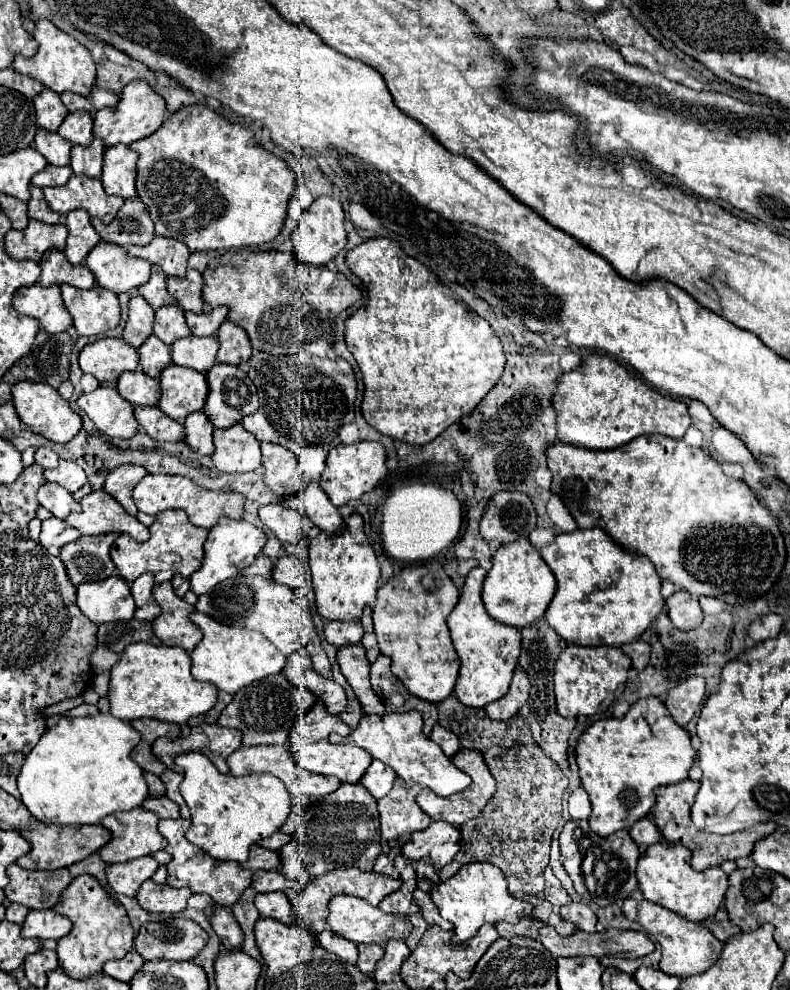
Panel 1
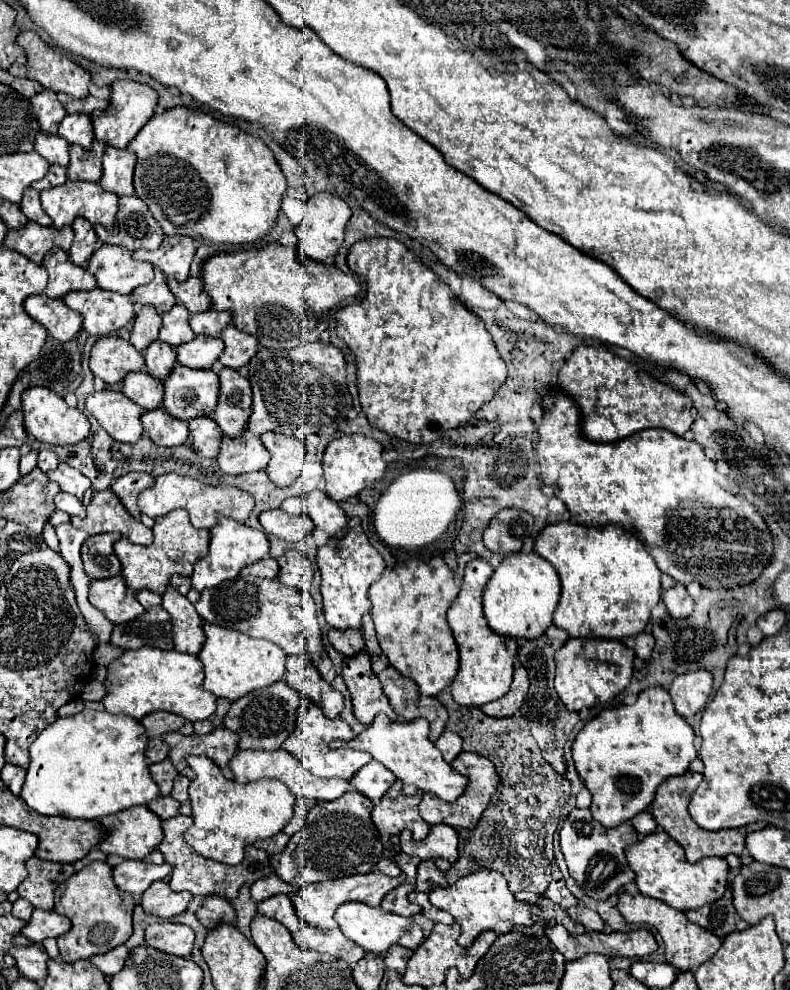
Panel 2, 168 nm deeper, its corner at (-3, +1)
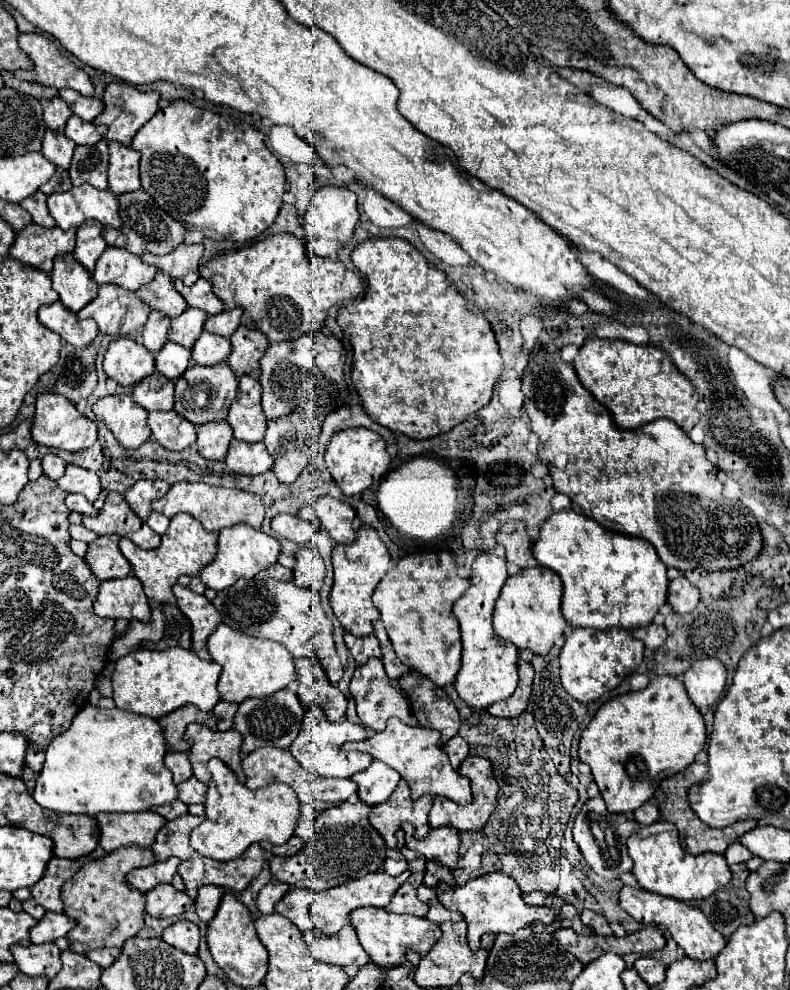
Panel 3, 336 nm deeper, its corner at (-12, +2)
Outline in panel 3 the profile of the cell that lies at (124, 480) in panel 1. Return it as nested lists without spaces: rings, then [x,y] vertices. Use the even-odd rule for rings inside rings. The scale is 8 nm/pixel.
[[[137,481],[127,493],[125,499],[129,503],[129,507],[143,519],[147,521],[147,517],[151,515],[151,501],[163,497],[163,493],[169,491],[169,483],[167,481]]]

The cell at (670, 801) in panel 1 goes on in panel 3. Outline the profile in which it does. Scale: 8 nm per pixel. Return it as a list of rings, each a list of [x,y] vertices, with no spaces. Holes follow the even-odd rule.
[[[695,761],[695,763],[691,763],[687,769],[683,769],[681,773],[677,773],[677,775],[673,775],[673,777],[669,777],[669,779],[663,779],[663,781],[661,781],[661,787],[659,787],[659,791],[661,791],[661,795],[663,795],[663,797],[661,797],[661,807],[659,807],[659,809],[661,809],[661,817],[677,827],[677,831],[679,831],[679,841],[681,841],[683,849],[685,849],[687,853],[691,853],[691,855],[699,855],[699,853],[705,853],[705,851],[723,853],[731,843],[739,841],[739,837],[741,837],[743,833],[751,831],[751,829],[757,825],[757,821],[747,819],[747,821],[739,821],[739,823],[735,823],[735,825],[731,825],[731,827],[725,827],[725,829],[711,829],[711,827],[707,827],[703,821],[699,821],[697,815],[693,813],[693,809],[687,805],[687,789],[689,789],[691,785],[695,785],[695,783],[701,783],[701,781],[705,779],[705,775],[707,775],[707,765],[701,765],[701,763]]]

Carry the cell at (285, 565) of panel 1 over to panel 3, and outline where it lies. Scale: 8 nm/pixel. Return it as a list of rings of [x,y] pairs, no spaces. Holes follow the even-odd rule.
[[[309,545],[297,551],[295,555],[295,569],[293,569],[293,583],[299,587],[313,589],[319,593],[323,579],[325,579],[325,563],[317,551],[317,547]]]

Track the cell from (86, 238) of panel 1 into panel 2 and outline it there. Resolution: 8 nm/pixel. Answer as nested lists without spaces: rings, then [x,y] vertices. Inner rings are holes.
[[[78,216],[78,218],[74,220],[72,230],[74,230],[74,244],[72,244],[72,248],[68,250],[68,256],[70,256],[70,260],[72,260],[76,266],[86,268],[90,256],[92,256],[94,250],[98,248],[98,236],[96,236],[96,232],[94,232],[94,226],[92,226],[86,218],[82,218],[82,216]]]

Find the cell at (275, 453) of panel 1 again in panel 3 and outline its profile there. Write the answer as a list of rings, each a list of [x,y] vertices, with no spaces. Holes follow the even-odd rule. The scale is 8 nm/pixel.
[[[289,413],[285,417],[273,419],[267,423],[265,431],[265,447],[271,453],[275,465],[273,471],[279,481],[291,483],[299,477],[299,473],[307,467],[307,463],[315,457],[317,453],[317,439],[321,435],[321,423],[317,417],[305,417],[301,413]]]

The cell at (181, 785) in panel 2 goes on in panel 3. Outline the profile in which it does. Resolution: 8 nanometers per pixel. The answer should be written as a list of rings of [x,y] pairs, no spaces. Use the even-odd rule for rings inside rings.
[[[191,777],[183,783],[177,785],[179,787],[179,799],[183,803],[205,803],[205,795],[207,795],[207,785],[201,783],[197,777]]]

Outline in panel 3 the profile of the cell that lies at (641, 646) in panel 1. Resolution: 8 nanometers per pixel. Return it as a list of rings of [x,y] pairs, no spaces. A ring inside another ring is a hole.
[[[651,623],[651,625],[647,625],[647,627],[635,629],[635,631],[633,631],[633,637],[639,639],[639,641],[643,641],[645,647],[649,647],[649,649],[657,649],[657,647],[661,647],[661,645],[665,643],[667,631],[665,631],[663,625]]]

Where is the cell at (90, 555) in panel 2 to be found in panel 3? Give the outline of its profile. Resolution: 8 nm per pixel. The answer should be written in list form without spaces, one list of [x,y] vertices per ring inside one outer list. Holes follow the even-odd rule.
[[[103,535],[89,545],[85,561],[89,563],[93,575],[99,581],[121,579],[131,573],[129,561],[121,555],[117,543],[119,543],[117,535]]]

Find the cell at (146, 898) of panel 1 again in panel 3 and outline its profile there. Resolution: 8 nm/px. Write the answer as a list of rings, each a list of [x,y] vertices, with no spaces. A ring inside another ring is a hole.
[[[159,885],[159,887],[151,889],[149,893],[145,893],[145,897],[147,897],[145,911],[151,917],[181,915],[181,913],[189,911],[193,905],[193,899],[187,893],[177,891],[173,885]]]

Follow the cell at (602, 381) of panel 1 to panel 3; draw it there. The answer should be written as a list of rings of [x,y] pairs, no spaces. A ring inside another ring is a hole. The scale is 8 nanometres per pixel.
[[[589,337],[573,361],[579,381],[589,393],[603,403],[621,429],[635,429],[637,425],[655,419],[671,419],[685,433],[699,421],[699,395],[691,381],[673,365],[673,359],[655,345],[635,345],[621,339]]]

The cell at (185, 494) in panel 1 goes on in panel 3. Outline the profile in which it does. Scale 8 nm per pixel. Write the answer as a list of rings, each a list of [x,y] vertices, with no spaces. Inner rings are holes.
[[[175,483],[171,485],[169,493],[161,499],[153,501],[153,511],[163,513],[165,517],[175,517],[177,513],[189,513],[193,515],[207,531],[221,531],[225,527],[245,523],[253,529],[259,529],[263,523],[263,503],[259,495],[253,495],[249,491],[241,489],[225,489],[225,487],[213,487],[205,483]]]

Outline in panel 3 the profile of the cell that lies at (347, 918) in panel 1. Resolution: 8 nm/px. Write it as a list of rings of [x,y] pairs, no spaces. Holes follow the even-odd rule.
[[[359,907],[351,913],[351,923],[357,931],[359,943],[367,951],[369,959],[381,967],[383,971],[393,969],[405,961],[407,951],[417,951],[421,955],[427,955],[431,947],[439,941],[441,929],[439,925],[431,923],[429,919],[419,919],[415,915],[397,915],[397,913],[387,913],[385,909],[377,907]]]

